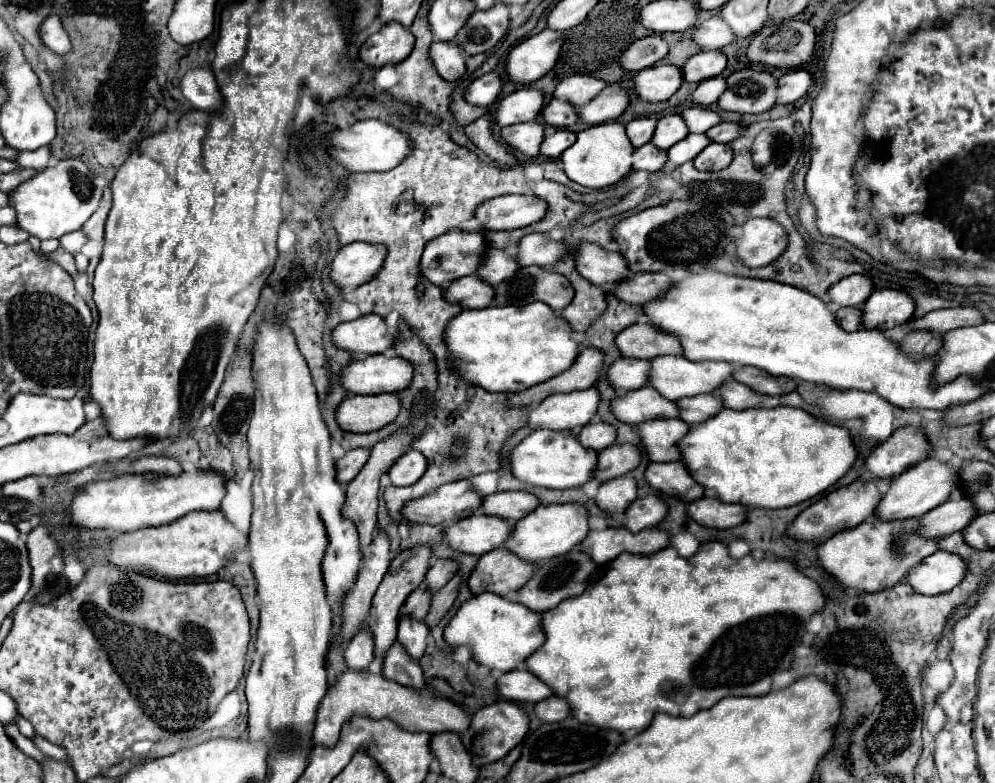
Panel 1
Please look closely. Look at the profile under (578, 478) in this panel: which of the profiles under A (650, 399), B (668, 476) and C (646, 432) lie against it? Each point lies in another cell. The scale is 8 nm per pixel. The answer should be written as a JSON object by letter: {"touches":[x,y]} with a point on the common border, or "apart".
{"A":"apart","B":"apart","C":"apart"}

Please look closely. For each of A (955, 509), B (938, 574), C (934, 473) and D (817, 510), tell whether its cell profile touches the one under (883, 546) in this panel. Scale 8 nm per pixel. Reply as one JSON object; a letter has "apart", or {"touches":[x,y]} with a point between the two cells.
{"A":{"touches":[922,535]},"B":{"touches":[919,563]},"C":{"touches":[896,519]},"D":{"touches":[846,529]}}

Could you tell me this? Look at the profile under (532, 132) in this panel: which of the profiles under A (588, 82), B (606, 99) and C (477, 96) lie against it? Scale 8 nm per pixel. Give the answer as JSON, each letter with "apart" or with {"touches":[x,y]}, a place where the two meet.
{"A":"apart","B":"apart","C":"apart"}

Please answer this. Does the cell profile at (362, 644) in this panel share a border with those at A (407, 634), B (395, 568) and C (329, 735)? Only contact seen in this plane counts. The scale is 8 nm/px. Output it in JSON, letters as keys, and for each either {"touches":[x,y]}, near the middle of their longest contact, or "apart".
{"A":"apart","B":{"touches":[371,640]},"C":{"touches":[356,670]}}

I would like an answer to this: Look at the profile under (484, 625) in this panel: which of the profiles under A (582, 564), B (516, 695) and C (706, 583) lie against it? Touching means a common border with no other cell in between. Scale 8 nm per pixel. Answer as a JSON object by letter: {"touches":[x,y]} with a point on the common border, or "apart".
{"A":{"touches":[525,606]},"B":{"touches":[511,670]},"C":{"touches":[541,644]}}

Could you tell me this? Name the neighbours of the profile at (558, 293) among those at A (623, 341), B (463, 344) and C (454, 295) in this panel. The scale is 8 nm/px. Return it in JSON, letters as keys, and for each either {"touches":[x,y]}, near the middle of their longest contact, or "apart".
{"A":"apart","B":{"touches":[528,303]},"C":{"touches":[493,295]}}

